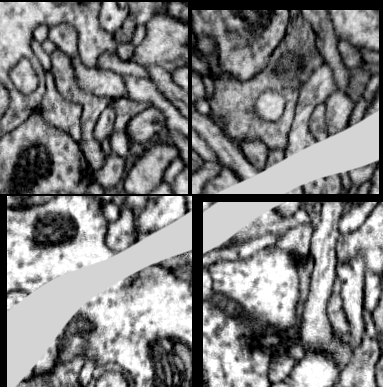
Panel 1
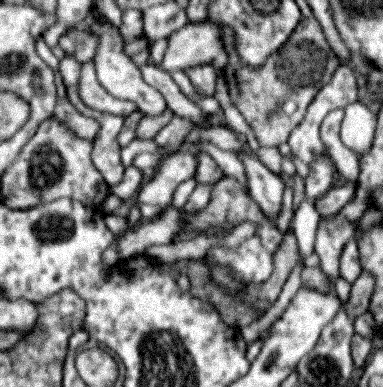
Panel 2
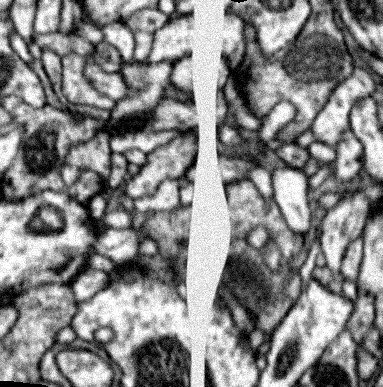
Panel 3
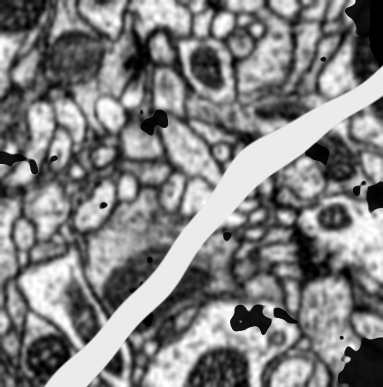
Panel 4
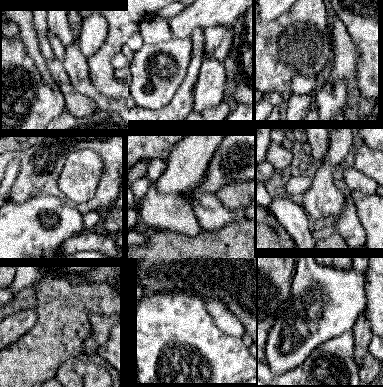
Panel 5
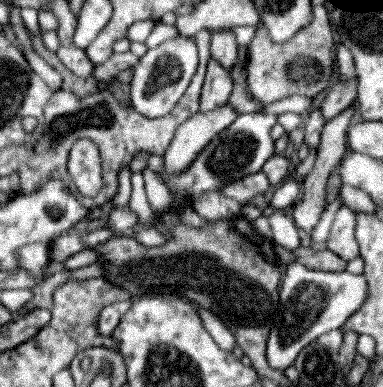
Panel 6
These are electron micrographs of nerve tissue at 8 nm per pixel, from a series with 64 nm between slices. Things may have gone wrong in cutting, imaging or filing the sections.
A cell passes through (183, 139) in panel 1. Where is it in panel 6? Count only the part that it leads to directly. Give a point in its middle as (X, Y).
(244, 191)

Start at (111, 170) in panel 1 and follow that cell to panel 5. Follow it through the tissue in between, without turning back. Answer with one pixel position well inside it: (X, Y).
(137, 171)

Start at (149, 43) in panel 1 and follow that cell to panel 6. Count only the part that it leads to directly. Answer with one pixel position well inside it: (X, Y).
(225, 8)

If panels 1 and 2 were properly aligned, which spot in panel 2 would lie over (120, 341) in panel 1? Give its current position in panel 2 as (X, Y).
(105, 326)

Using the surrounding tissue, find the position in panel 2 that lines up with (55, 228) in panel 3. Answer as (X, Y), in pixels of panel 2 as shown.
(64, 228)

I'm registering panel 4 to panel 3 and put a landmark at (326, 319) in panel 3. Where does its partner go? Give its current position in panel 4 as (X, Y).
(52, 297)

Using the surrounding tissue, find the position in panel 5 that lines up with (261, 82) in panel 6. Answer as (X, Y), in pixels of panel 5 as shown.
(261, 62)

